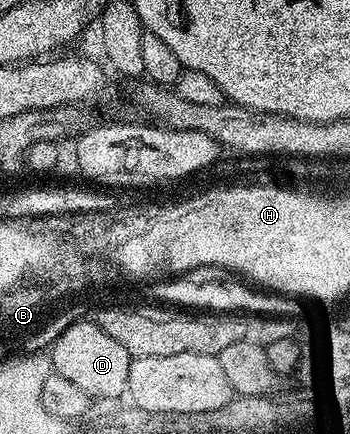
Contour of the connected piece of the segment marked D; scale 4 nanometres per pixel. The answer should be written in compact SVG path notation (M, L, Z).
M79 321L60 333L49 348L48 354L53 374L64 377L76 385L84 394L98 399L114 399L128 388L131 355L120 341L112 341L104 329L100 329L93 321Z

